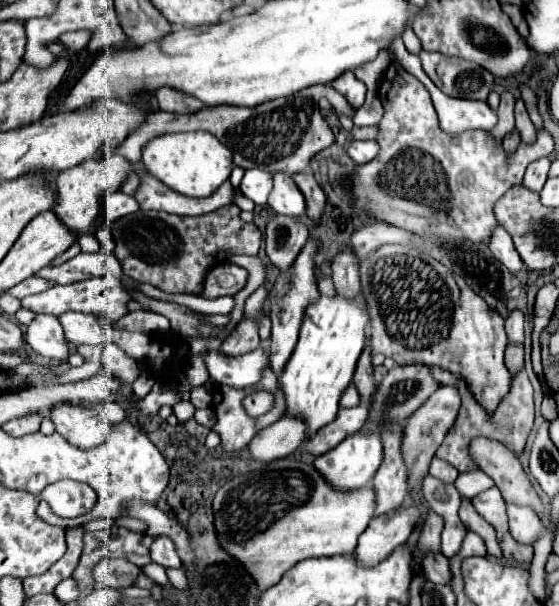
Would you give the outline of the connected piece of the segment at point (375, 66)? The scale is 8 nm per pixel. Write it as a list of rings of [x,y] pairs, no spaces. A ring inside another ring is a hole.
[[[382,49],[374,61],[368,61],[368,63],[356,67],[356,69],[354,69],[354,75],[356,75],[360,81],[366,83],[368,91],[376,91],[378,85],[380,85],[382,75],[384,75],[384,71],[386,71],[386,67],[390,65],[390,61],[392,61],[390,51],[388,51],[388,49]]]

